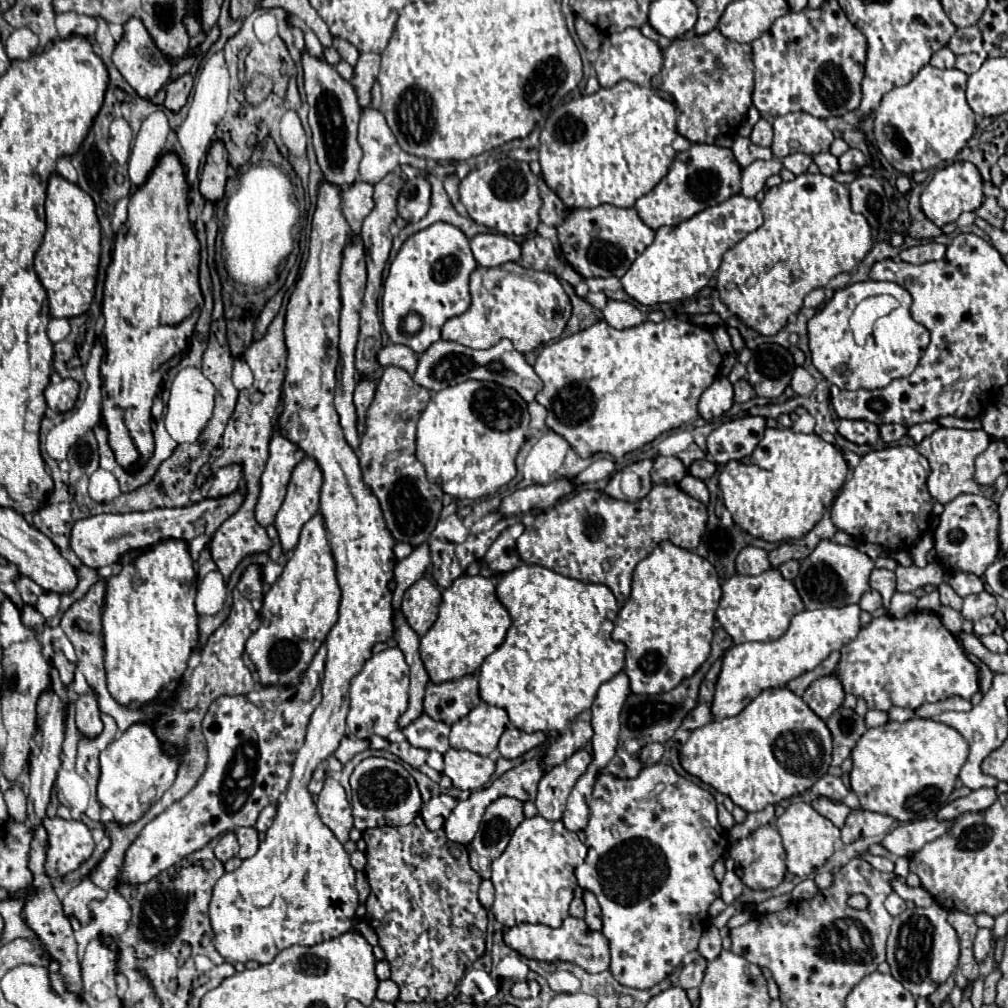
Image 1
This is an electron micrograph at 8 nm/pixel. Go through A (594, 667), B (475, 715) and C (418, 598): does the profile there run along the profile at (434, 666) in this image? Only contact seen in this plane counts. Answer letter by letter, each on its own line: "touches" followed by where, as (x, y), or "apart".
A: touches (505, 634)
B: apart
C: touches (436, 617)

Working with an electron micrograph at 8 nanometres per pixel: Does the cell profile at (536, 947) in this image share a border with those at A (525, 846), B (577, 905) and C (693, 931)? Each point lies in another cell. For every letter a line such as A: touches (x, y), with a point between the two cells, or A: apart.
A: touches (537, 923)
B: touches (576, 916)
C: touches (608, 946)

